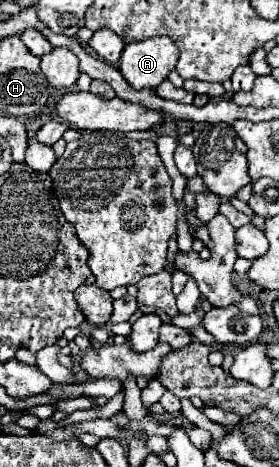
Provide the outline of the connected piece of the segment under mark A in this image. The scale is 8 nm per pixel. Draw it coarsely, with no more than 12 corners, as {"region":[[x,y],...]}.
{"region":[[169,37],[129,43],[119,71],[135,89],[155,89],[175,69]]}

